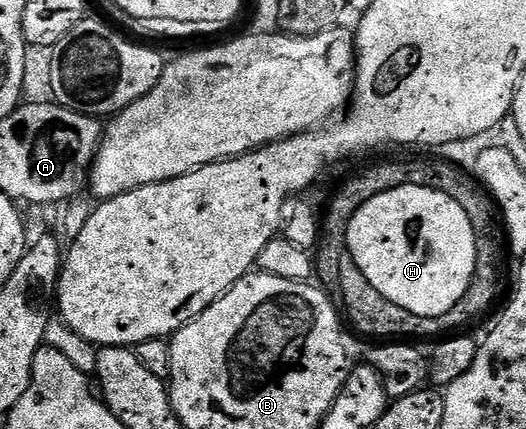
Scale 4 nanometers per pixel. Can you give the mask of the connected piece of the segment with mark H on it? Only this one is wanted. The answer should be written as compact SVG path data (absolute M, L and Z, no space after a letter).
M399 186L390 192L382 192L352 217L347 219L348 250L347 257L354 260L354 264L378 288L390 304L398 304L398 308L406 308L413 319L437 318L450 312L466 296L472 283L472 277L478 265L476 259L476 241L478 235L472 226L472 218L446 192L436 190L433 186Z

